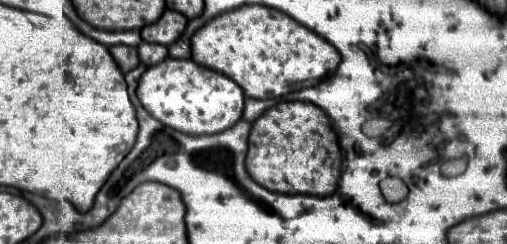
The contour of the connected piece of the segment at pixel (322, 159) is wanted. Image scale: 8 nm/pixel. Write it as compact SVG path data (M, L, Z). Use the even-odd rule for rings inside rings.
M280 102L262 114L250 130L246 170L272 192L330 196L338 188L342 154L326 114L310 102Z

